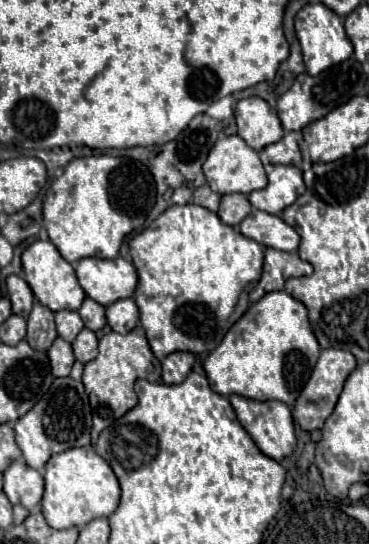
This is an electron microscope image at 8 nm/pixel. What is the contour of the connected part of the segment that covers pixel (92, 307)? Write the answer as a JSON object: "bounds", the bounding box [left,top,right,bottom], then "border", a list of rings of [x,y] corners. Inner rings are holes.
{"bounds":[78,298,106,332],"border":[[[86,298],[86,300],[82,302],[80,310],[78,310],[78,314],[80,314],[80,318],[84,320],[86,328],[90,328],[90,330],[94,330],[94,332],[96,332],[96,330],[102,330],[104,324],[106,324],[104,312],[106,312],[106,308],[100,306],[98,302],[94,302],[92,298]]]}

